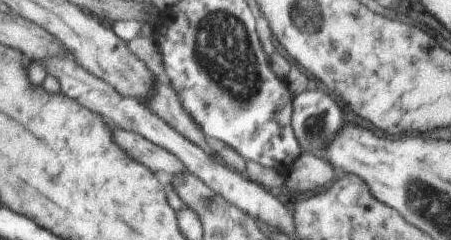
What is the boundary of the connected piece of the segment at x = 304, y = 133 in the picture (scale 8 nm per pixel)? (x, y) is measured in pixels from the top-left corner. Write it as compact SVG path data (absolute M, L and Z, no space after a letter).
M320 87L302 91L292 103L292 128L299 139L301 151L305 153L322 158L325 155L324 149L336 138L342 125L342 111L326 93L322 93Z

